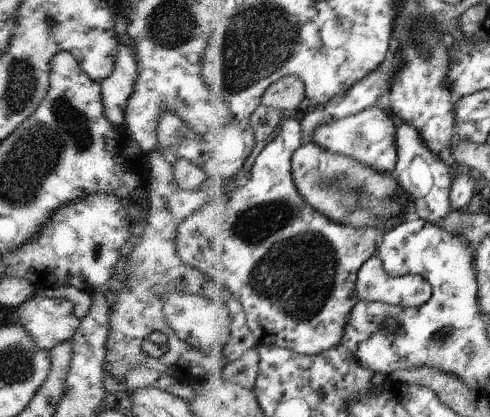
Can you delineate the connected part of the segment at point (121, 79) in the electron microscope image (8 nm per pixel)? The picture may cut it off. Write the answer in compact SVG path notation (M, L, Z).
M119 42L113 73L100 83L106 120L116 127L125 124L125 109L138 75L136 58L131 48Z

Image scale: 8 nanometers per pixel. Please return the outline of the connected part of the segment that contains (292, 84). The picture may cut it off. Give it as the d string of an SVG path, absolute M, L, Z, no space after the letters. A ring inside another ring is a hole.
M299 76L284 77L266 91L263 104L280 108L290 114L298 114L300 104L308 97L307 84Z

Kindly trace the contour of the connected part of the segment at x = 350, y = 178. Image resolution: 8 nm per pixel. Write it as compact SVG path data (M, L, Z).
M314 142L304 144L296 152L293 156L293 165L296 184L300 192L306 197L306 200L320 212L339 223L352 225L356 228L380 227L390 232L390 230L398 226L401 216L405 213L403 203L399 202L399 198L406 193L406 190L402 188L396 174L376 171L375 168L362 164L354 157L329 151L327 148Z

